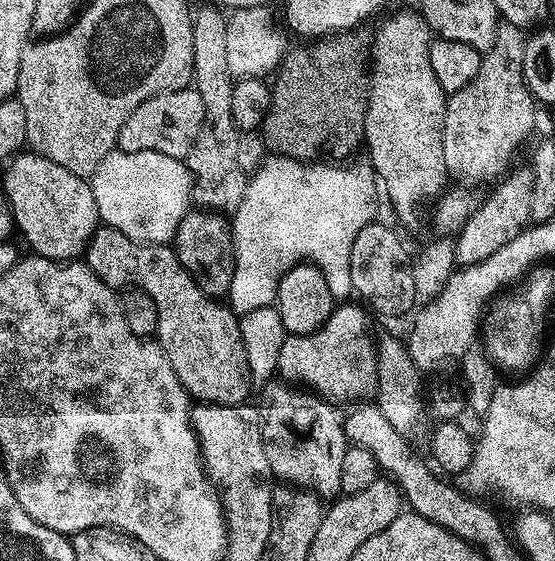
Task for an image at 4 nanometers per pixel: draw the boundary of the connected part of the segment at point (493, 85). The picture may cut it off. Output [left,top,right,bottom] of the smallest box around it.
[443,24,537,185]

